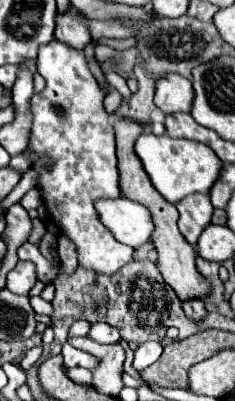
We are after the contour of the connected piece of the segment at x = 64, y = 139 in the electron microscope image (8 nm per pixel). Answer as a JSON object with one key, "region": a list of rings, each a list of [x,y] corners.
{"region":[[[57,39],[39,47],[35,65],[37,65],[37,73],[45,79],[45,89],[33,95],[31,99],[33,133],[31,133],[29,151],[43,153],[43,157],[35,163],[35,167],[39,167],[43,161],[51,161],[51,169],[39,169],[41,175],[39,175],[37,189],[41,193],[41,199],[47,205],[49,219],[53,219],[59,231],[65,233],[77,245],[79,265],[83,265],[85,269],[93,269],[95,273],[111,275],[133,259],[133,249],[115,241],[111,233],[107,233],[107,229],[99,225],[99,217],[93,209],[93,203],[97,199],[121,197],[117,157],[115,157],[115,133],[113,133],[111,119],[103,109],[103,91],[99,89],[95,77],[91,75],[83,51],[77,51]]]}

